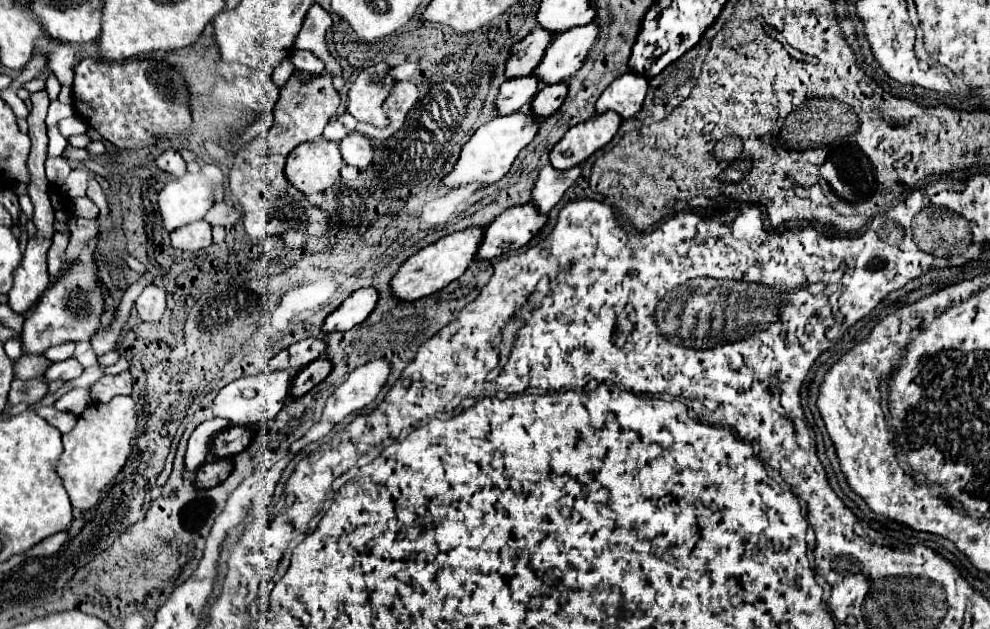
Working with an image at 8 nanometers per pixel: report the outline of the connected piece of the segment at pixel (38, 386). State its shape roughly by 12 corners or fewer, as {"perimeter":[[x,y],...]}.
{"perimeter":[[14,379],[8,403],[36,403],[48,393],[44,379]]}

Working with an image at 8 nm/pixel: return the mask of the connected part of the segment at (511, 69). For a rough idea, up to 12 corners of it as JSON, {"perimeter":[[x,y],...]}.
{"perimeter":[[538,27],[514,45],[506,77],[530,75],[556,33]]}

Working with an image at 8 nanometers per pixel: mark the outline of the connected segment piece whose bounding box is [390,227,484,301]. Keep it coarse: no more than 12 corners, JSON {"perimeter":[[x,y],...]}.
{"perimeter":[[484,227],[438,239],[392,277],[414,301],[458,279],[476,259]]}

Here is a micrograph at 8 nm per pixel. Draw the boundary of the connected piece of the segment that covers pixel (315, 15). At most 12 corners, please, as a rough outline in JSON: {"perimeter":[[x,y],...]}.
{"perimeter":[[322,5],[310,7],[298,33],[296,49],[308,49],[324,57],[338,81],[342,69],[330,59],[324,35],[332,25]]}

